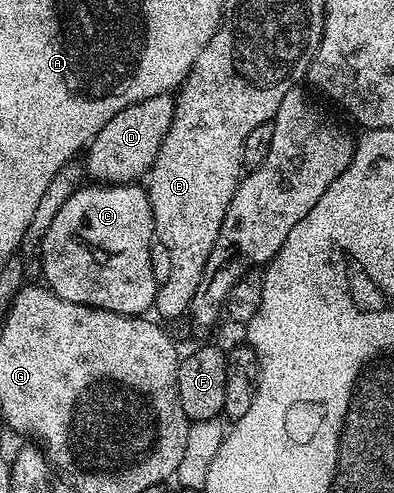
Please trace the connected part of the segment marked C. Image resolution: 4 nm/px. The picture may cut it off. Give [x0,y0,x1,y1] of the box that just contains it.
[41,183,158,316]

